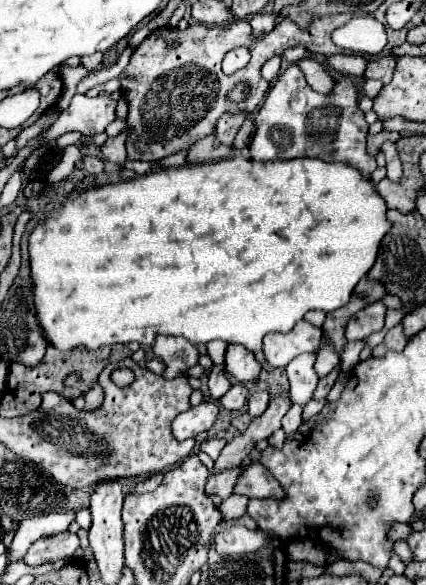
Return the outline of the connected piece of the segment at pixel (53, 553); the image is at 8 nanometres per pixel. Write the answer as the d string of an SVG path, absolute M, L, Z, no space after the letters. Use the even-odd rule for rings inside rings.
M61 532L55 536L39 538L29 552L23 556L23 562L29 566L41 566L47 562L55 562L67 556L73 556L75 550L79 548L79 538L77 534L71 532Z

